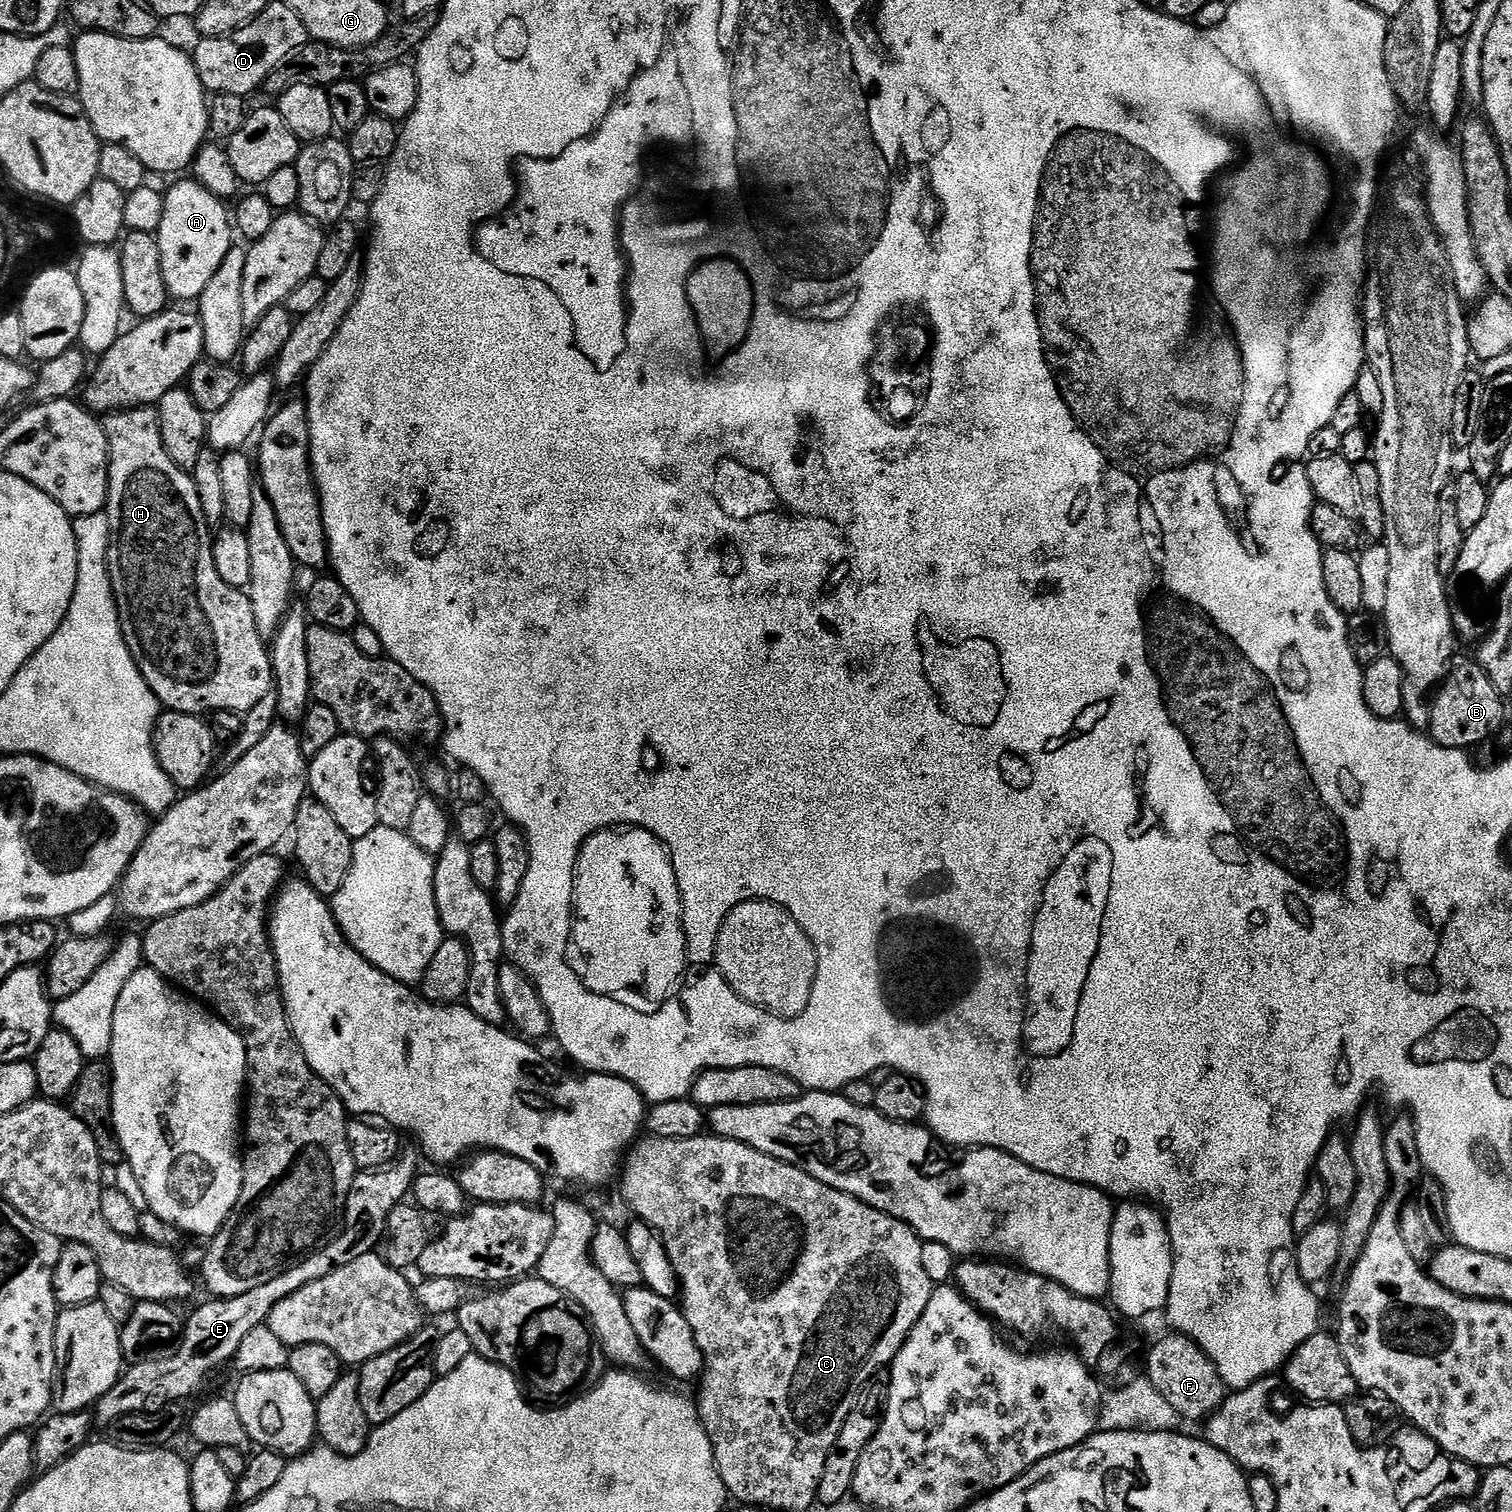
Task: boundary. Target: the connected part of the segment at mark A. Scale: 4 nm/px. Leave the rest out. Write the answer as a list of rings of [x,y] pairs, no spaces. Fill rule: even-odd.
[[[195,179],[180,180],[164,194],[162,226],[155,233],[162,250],[162,274],[166,274],[168,295],[173,301],[199,301],[210,278],[222,266],[222,258],[234,247],[234,224],[223,199],[206,190]]]

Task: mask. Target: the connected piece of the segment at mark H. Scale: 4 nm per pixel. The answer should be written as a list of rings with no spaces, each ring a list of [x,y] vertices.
[[[141,406],[141,407],[138,407],[138,408],[122,408],[122,409],[120,409],[120,411],[119,411],[119,412],[110,412],[110,413],[107,413],[107,415],[105,415],[105,416],[104,416],[104,417],[103,417],[103,420],[102,420],[102,423],[103,423],[103,425],[104,425],[104,429],[105,429],[105,430],[106,430],[106,438],[107,438],[107,439],[108,439],[108,507],[107,507],[107,509],[106,509],[106,515],[107,515],[107,517],[108,517],[108,521],[109,521],[109,522],[110,522],[110,534],[111,534],[111,535],[112,535],[112,536],[111,536],[111,537],[110,537],[110,538],[109,538],[109,539],[108,539],[108,577],[109,577],[109,578],[110,578],[110,582],[111,582],[111,583],[112,583],[112,593],[113,593],[113,594],[114,594],[114,598],[115,598],[115,599],[116,599],[116,605],[117,605],[117,606],[118,606],[118,618],[119,618],[119,619],[120,619],[120,625],[121,625],[121,626],[122,626],[122,634],[123,634],[123,635],[124,635],[124,637],[125,637],[125,638],[126,638],[126,646],[127,646],[127,647],[128,647],[128,649],[129,649],[129,650],[130,650],[130,654],[131,654],[131,655],[132,655],[132,657],[133,657],[133,658],[134,658],[134,662],[135,662],[135,663],[136,663],[136,665],[137,665],[137,666],[138,666],[138,670],[142,670],[142,678],[146,678],[146,682],[147,682],[147,683],[148,683],[148,685],[149,685],[149,686],[150,686],[150,690],[154,690],[154,694],[155,694],[155,695],[156,695],[156,696],[157,696],[157,697],[158,697],[158,698],[159,698],[159,700],[160,700],[160,703],[161,703],[161,705],[163,705],[163,707],[164,707],[164,708],[165,708],[165,709],[168,709],[168,710],[171,710],[171,711],[173,711],[173,712],[185,712],[185,713],[186,713],[186,714],[194,714],[194,715],[195,715],[195,716],[199,716],[199,715],[201,715],[201,714],[211,714],[211,713],[213,713],[213,712],[221,712],[221,711],[222,711],[222,710],[230,710],[230,711],[231,711],[231,712],[238,712],[238,713],[241,713],[241,714],[243,714],[243,713],[246,713],[246,712],[248,712],[248,711],[249,711],[249,710],[250,710],[250,706],[254,706],[254,705],[255,705],[255,704],[256,704],[256,703],[257,703],[257,702],[259,702],[259,701],[260,701],[260,699],[262,699],[262,698],[263,698],[263,696],[264,696],[264,695],[266,695],[266,693],[268,693],[268,692],[270,692],[270,691],[273,691],[273,688],[274,688],[274,681],[273,681],[273,679],[272,679],[272,657],[271,657],[271,655],[270,655],[270,648],[269,648],[269,645],[268,645],[268,644],[267,644],[267,643],[266,643],[266,641],[265,641],[265,640],[263,640],[263,639],[262,639],[262,638],[261,638],[261,636],[260,636],[260,635],[259,635],[259,634],[258,634],[258,626],[254,626],[254,610],[253,610],[253,609],[252,609],[252,607],[251,607],[251,606],[250,606],[250,598],[249,598],[249,597],[248,597],[248,593],[247,593],[247,591],[244,591],[244,590],[241,590],[241,589],[238,589],[238,588],[235,588],[235,587],[234,587],[234,586],[226,586],[226,582],[222,582],[222,578],[221,578],[221,576],[220,576],[220,575],[218,575],[218,570],[214,570],[214,554],[213,554],[213,553],[212,553],[212,542],[213,542],[213,539],[214,539],[214,536],[213,536],[213,533],[212,533],[212,532],[211,532],[211,531],[210,531],[210,525],[209,525],[209,523],[208,523],[208,520],[207,520],[207,519],[206,519],[206,517],[204,517],[204,515],[203,515],[203,514],[202,514],[202,502],[198,502],[198,490],[197,490],[197,489],[196,489],[196,484],[195,484],[195,483],[194,483],[194,481],[192,481],[192,478],[191,478],[191,475],[189,475],[189,473],[187,473],[187,472],[183,472],[183,471],[182,471],[182,470],[181,470],[181,469],[180,469],[180,468],[179,468],[179,467],[178,467],[178,466],[174,466],[174,462],[170,462],[170,454],[166,454],[166,446],[165,446],[165,445],[164,445],[164,443],[163,443],[163,442],[162,442],[162,430],[161,430],[161,429],[160,429],[160,419],[159,419],[159,418],[158,418],[158,414],[157,414],[157,413],[156,413],[156,408],[155,408],[155,407],[152,407],[152,406]]]

